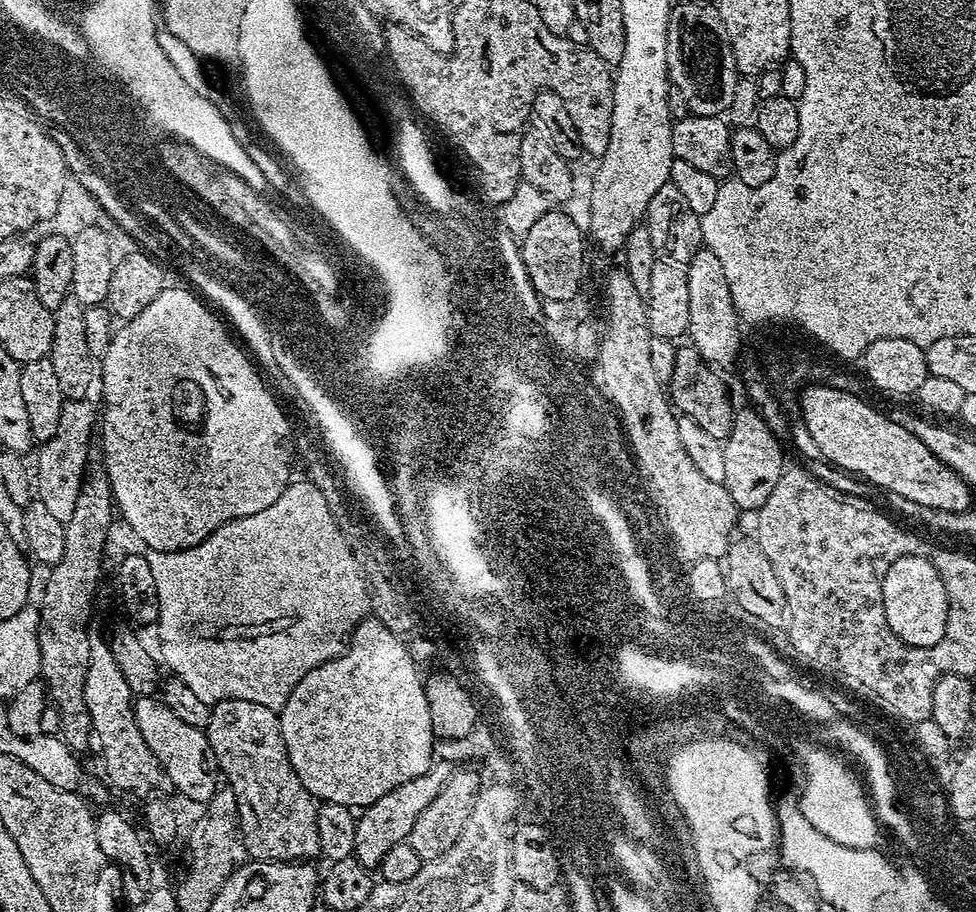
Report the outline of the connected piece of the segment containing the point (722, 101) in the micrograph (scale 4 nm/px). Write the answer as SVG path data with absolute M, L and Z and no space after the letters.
M680 4L673 7L668 23L668 45L666 46L666 62L671 87L682 90L688 103L688 111L694 116L724 116L730 102L734 102L734 86L738 79L736 59L732 53L732 43L726 34L726 26L722 26L720 11L709 4Z

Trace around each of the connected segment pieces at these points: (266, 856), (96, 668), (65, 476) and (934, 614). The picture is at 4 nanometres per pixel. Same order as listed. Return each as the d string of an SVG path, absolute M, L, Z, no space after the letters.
M230 698L229 700L220 700L218 703L211 705L212 717L207 726L208 741L214 750L214 754L220 763L220 770L223 779L226 781L227 787L234 790L236 801L238 802L238 832L242 837L242 848L249 853L247 854L254 860L299 860L301 862L311 861L313 858L321 855L318 822L316 821L316 812L318 809L317 801L306 790L306 786L302 786L302 778L298 778L298 774L294 770L294 766L288 757L286 750L286 742L280 733L280 718L277 712L270 710L266 706L258 706L258 702L246 702L242 698Z
M98 634L90 635L90 666L86 670L86 708L90 714L94 740L100 743L100 756L104 759L104 772L108 775L107 783L114 784L126 792L133 792L136 796L148 798L157 790L155 788L165 787L166 777L164 767L154 758L154 750L146 746L146 738L142 738L142 730L138 730L136 721L136 706L130 686L126 678L122 676L122 670L118 668L118 662L114 662L112 645L107 639L104 640Z
M65 399L54 438L43 441L39 447L41 450L38 454L38 474L36 473L34 480L34 490L37 499L44 502L49 511L64 523L74 514L75 503L81 492L81 482L90 462L90 438L95 422L97 425L98 408L93 401Z
M903 556L898 558L886 570L882 582L882 606L886 614L886 622L890 630L909 648L932 648L940 642L940 632L944 632L944 588L940 588L940 580L936 580L936 572L932 572L932 564L926 557Z

